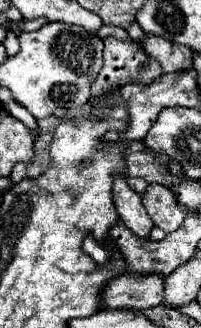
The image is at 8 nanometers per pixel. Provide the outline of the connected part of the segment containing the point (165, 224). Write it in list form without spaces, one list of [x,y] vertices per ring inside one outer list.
[[[163,184],[147,186],[143,192],[143,206],[153,224],[165,232],[175,232],[185,220],[185,210],[177,204],[173,192]]]

